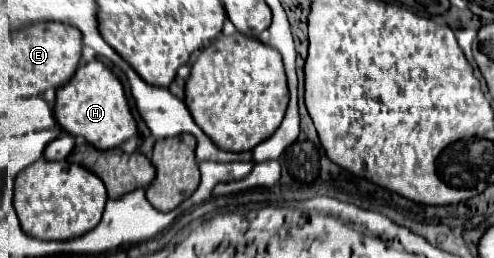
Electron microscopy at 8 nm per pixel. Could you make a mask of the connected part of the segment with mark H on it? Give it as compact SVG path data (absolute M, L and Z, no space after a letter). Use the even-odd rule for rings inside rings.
M100 60L80 66L72 80L56 92L54 116L68 134L84 136L100 150L112 150L138 134L138 126L120 80Z

